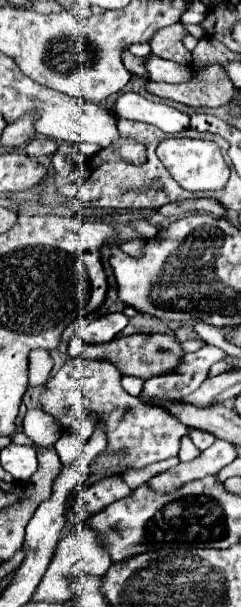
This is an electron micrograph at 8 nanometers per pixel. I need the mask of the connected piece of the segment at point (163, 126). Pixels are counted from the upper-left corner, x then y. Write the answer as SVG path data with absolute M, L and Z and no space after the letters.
M123 93L117 99L113 111L121 119L137 119L143 123L151 123L169 135L177 135L177 133L189 129L187 115L183 115L181 111L177 111L165 103L153 103L139 93Z

